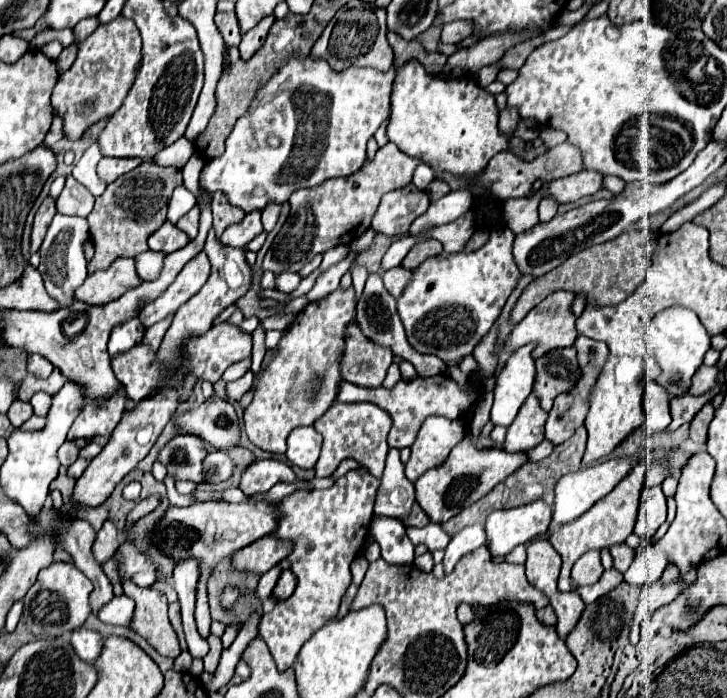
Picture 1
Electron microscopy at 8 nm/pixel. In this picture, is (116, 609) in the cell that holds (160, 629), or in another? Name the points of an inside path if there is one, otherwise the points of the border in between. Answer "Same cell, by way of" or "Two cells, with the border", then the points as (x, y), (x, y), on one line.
Two cells, with the border (124, 594), (130, 597), (130, 599), (133, 599), (135, 603), (134, 614), (129, 627)

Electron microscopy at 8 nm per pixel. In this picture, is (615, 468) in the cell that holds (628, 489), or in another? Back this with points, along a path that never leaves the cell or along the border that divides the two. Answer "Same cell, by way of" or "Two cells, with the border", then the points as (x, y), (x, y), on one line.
Two cells, with the border (593, 507), (599, 500), (609, 495), (618, 486), (618, 483), (621, 483), (630, 474), (630, 471), (634, 470), (634, 467), (637, 467), (639, 462)

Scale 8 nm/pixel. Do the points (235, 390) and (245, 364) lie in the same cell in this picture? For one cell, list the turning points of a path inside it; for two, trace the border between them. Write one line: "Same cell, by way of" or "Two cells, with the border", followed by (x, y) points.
Two cells, with the border (227, 382), (237, 381), (238, 379), (240, 379), (240, 377), (243, 377), (247, 372), (250, 371)

